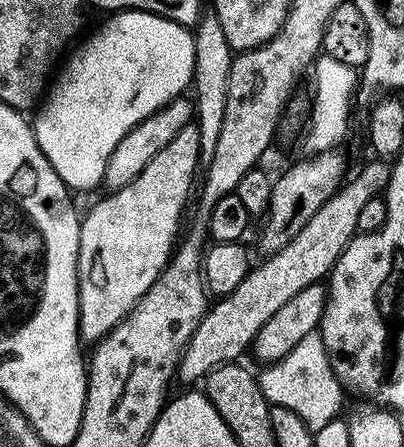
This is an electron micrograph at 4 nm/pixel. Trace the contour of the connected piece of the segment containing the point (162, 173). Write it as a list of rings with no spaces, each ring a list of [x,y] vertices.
[[[189,123],[181,130],[181,134],[177,134],[177,138],[173,138],[173,142],[169,142],[169,146],[165,146],[165,150],[161,150],[161,154],[157,154],[149,162],[149,166],[145,166],[145,170],[141,170],[141,174],[137,174],[137,178],[133,178],[133,182],[129,182],[125,186],[114,189],[104,200],[99,200],[91,209],[88,210],[87,216],[82,217],[79,225],[79,253],[77,254],[77,274],[79,275],[79,331],[78,334],[84,341],[98,342],[102,336],[110,334],[126,316],[131,313],[131,307],[138,302],[143,295],[146,294],[153,286],[153,282],[163,273],[169,259],[173,254],[173,247],[176,245],[179,232],[179,215],[183,212],[183,207],[187,204],[187,199],[192,199],[193,188],[191,192],[191,183],[196,183],[197,172],[195,176],[195,168],[200,167],[199,163],[199,130],[194,123]]]

